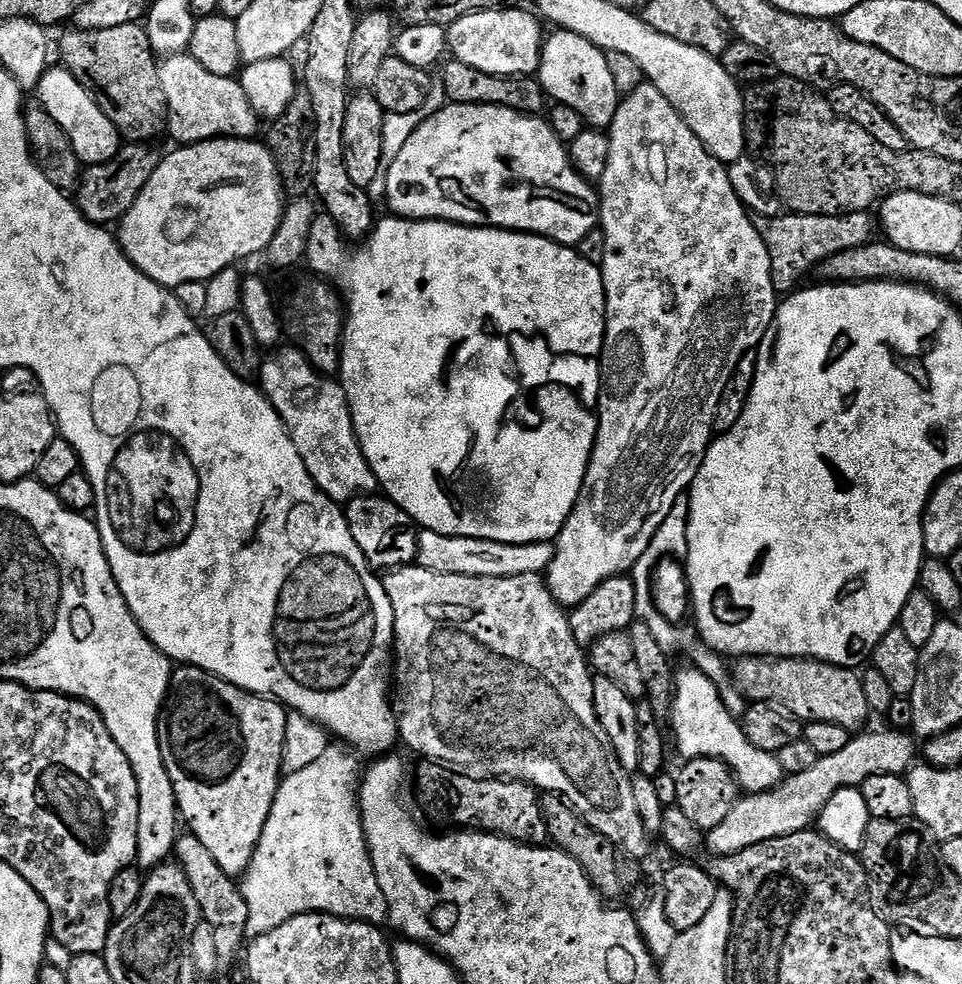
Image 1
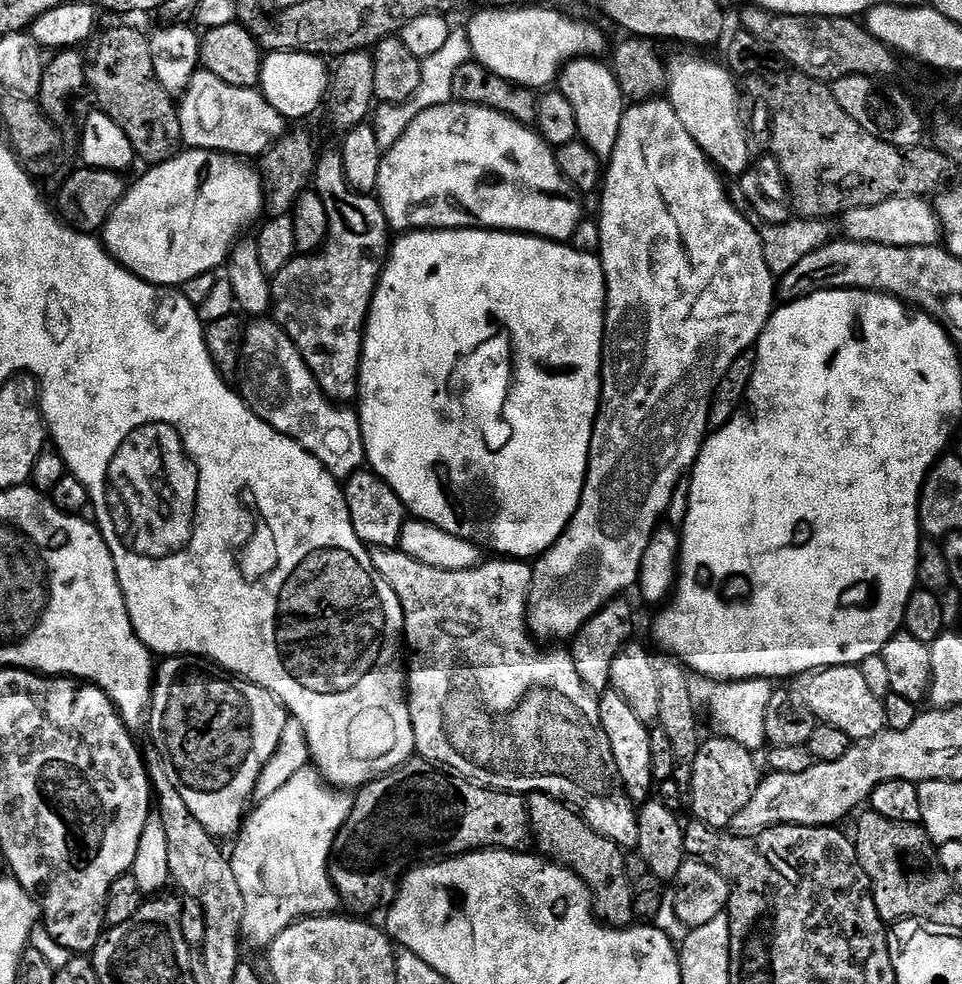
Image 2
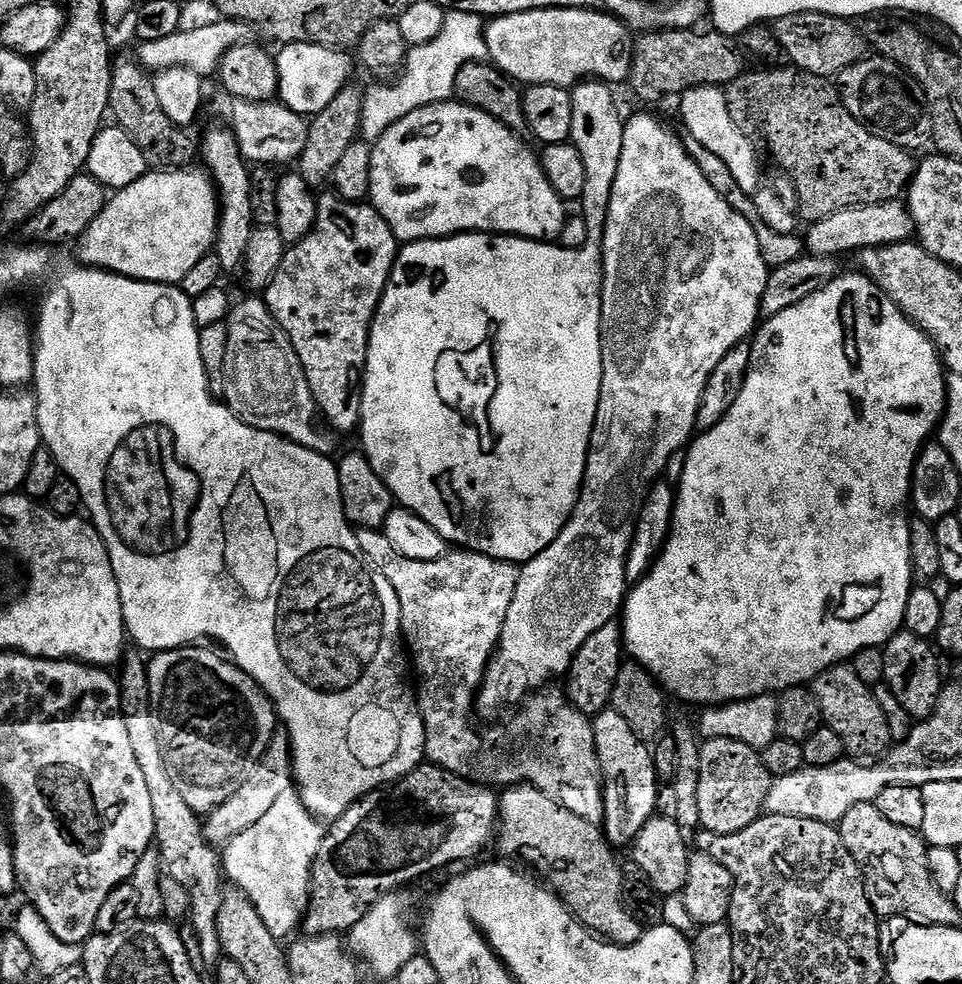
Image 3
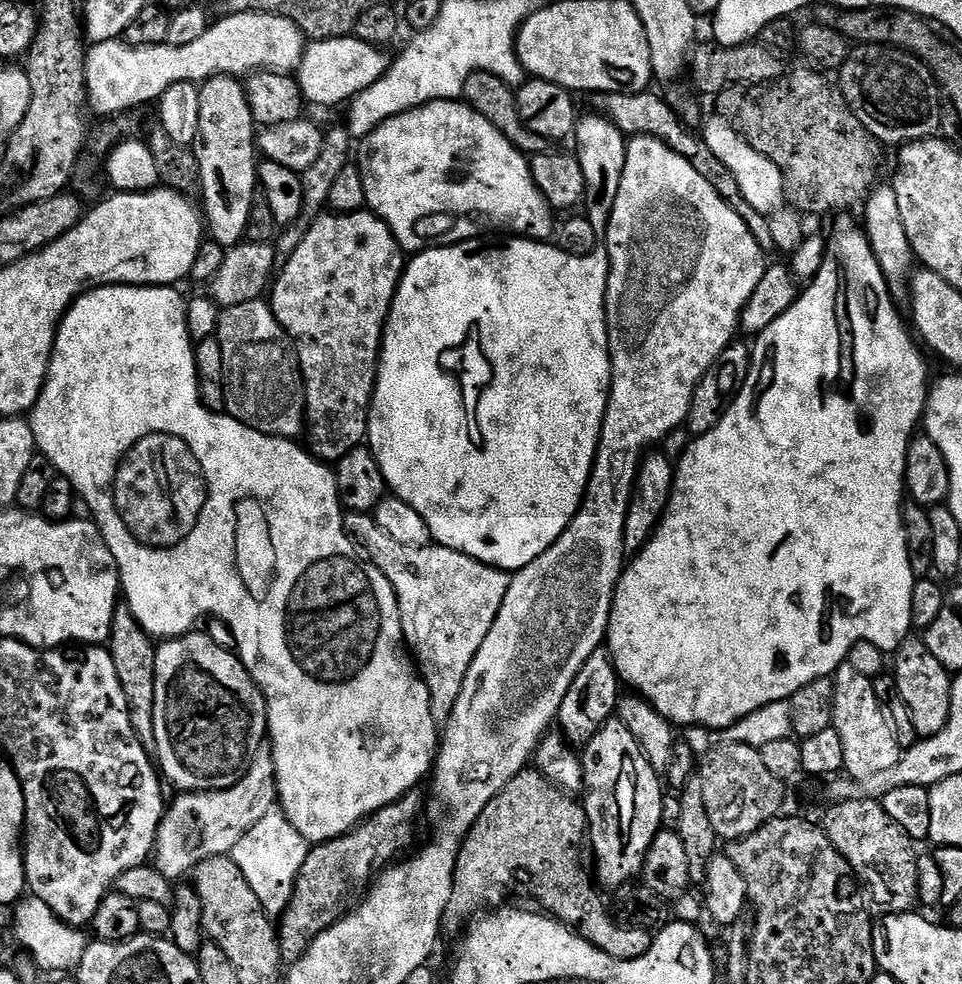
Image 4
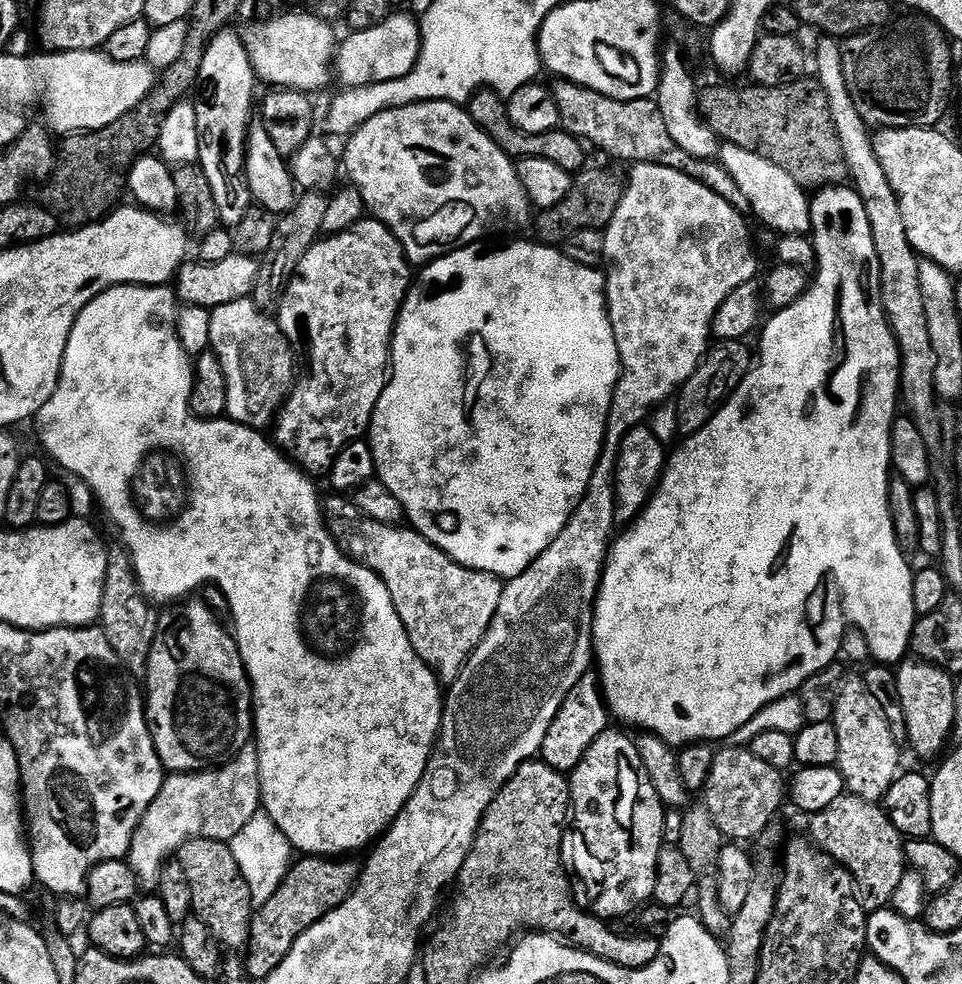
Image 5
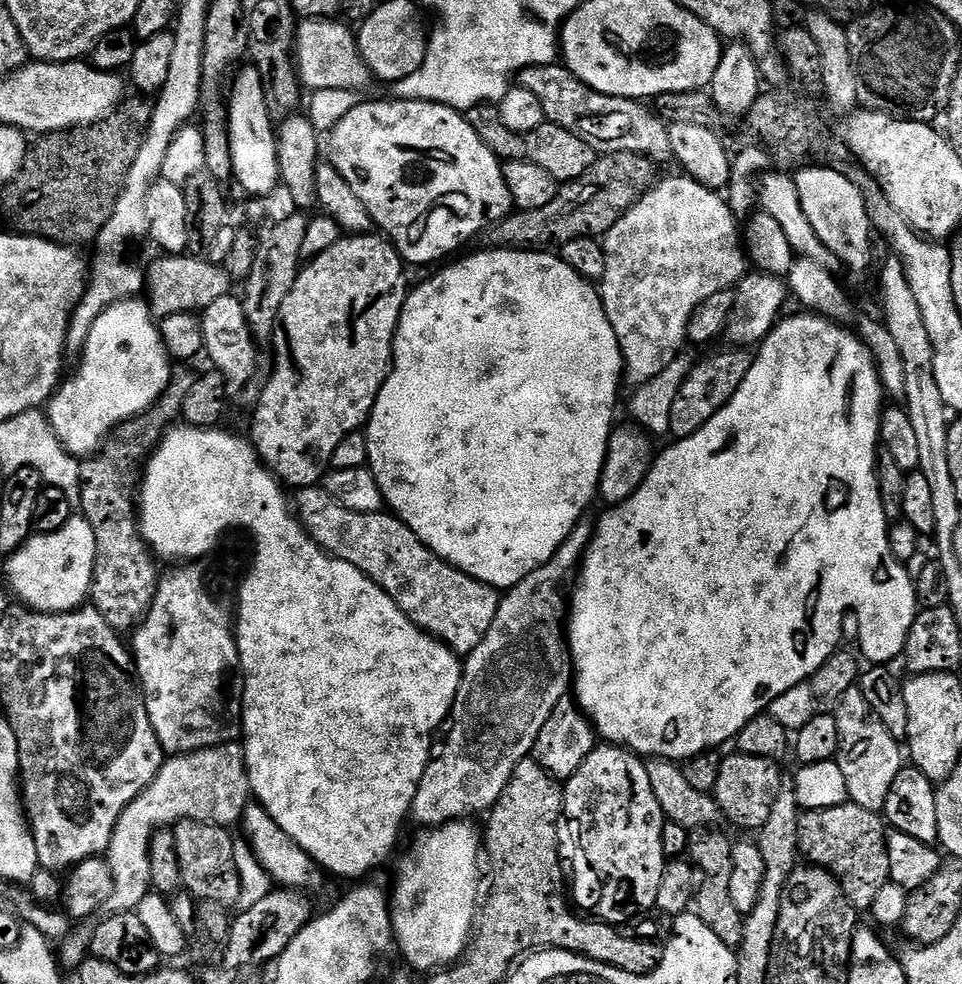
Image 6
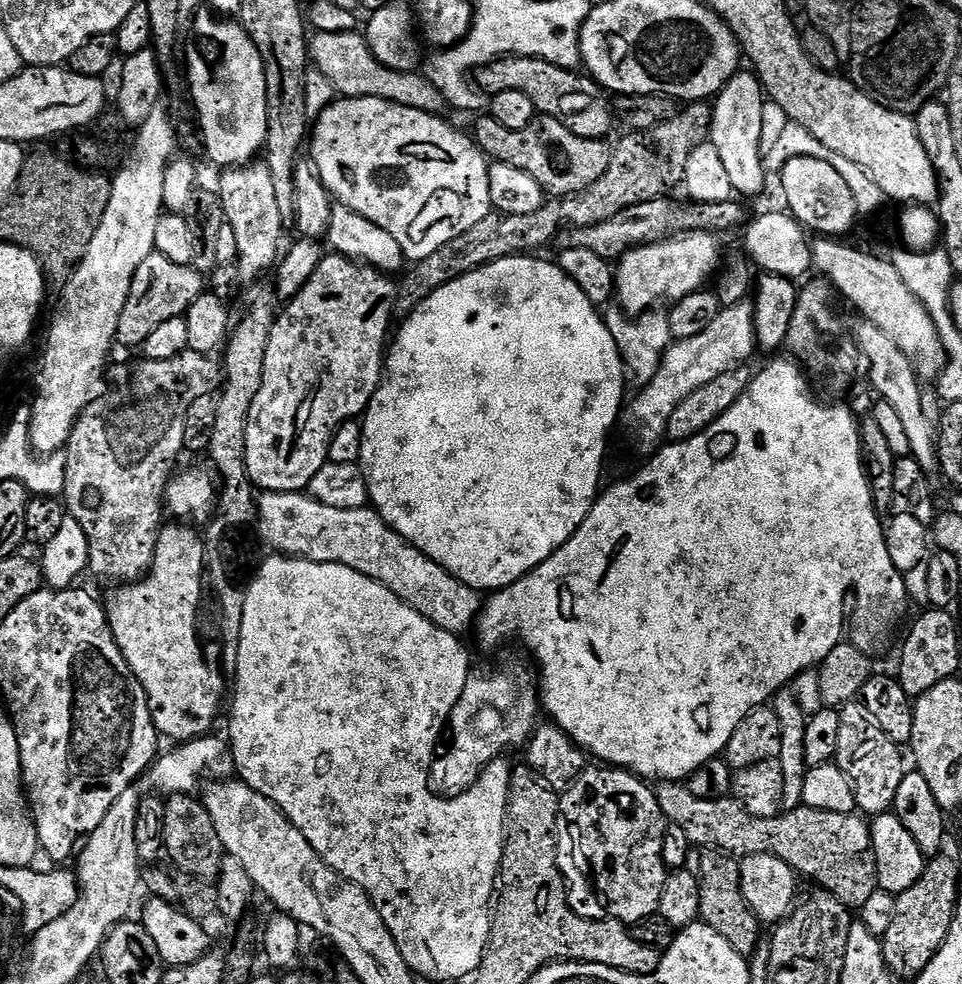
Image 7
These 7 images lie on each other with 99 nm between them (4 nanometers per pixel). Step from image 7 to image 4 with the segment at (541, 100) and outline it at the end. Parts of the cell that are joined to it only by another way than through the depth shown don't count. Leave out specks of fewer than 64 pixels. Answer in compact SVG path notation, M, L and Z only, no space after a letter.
M652 90L638 94L598 92L591 97L591 100L593 106L596 107L593 109L599 115L607 118L625 137L653 136L666 146L670 146L670 150L674 150L674 154L680 154L682 158L686 158L686 162L690 162L690 166L694 166L694 170L698 170L698 174L702 174L702 178L706 178L706 182L710 182L710 186L714 186L714 190L718 190L721 198L740 215L742 222L746 222L750 234L754 234L761 250L766 254L775 253L776 247L774 238L770 235L769 217L754 210L754 206L750 206L750 202L746 202L746 198L742 198L742 190L738 190L738 182L734 182L734 174L730 174L730 170L726 170L726 166L722 166L722 162L718 162L718 157L710 150L710 146L706 146L706 142L699 135L694 136L691 133L693 131L684 124L681 115L677 111L675 113L662 97L655 96L654 92Z

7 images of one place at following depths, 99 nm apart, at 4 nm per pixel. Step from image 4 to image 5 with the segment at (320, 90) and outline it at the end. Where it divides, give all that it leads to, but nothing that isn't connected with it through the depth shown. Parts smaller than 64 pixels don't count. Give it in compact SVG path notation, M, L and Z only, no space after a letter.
M390 15L381 24L370 30L352 32L345 40L341 39L334 53L335 79L337 81L340 79L344 88L361 88L362 86L397 80L410 74L410 70L414 68L420 57L420 25L415 19L411 20L411 18L413 19L411 15L408 16Z

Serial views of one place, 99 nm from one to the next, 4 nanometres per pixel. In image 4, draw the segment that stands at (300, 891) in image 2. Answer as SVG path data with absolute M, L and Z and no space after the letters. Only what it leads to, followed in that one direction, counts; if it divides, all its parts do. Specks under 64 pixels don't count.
M279 810L268 812L266 818L262 818L262 822L258 822L258 826L254 826L254 830L250 830L238 846L234 846L230 853L232 861L238 870L242 870L242 878L246 878L250 890L258 894L258 902L262 902L269 917L278 918L286 910L309 847L308 841L294 830L292 823Z

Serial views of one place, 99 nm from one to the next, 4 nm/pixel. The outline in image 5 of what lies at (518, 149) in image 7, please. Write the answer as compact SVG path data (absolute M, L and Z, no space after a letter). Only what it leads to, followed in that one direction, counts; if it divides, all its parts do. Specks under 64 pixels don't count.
M481 88L479 92L475 92L472 99L467 101L466 110L470 114L470 118L474 118L476 125L508 156L513 158L523 158L525 156L546 158L546 162L555 162L557 166L562 166L562 170L573 174L579 173L585 167L585 145L577 136L572 136L563 130L547 132L546 134L526 134L518 131L518 129L512 127L510 122L505 97L499 96L490 88Z

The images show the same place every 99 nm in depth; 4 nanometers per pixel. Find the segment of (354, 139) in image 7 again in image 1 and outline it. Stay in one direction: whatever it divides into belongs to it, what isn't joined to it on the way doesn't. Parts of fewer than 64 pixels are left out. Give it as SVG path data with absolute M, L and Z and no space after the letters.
M445 103L414 134L410 134L406 146L402 146L398 158L387 165L386 175L386 204L393 208L397 217L405 220L447 220L449 224L466 224L469 226L491 226L519 232L521 234L531 234L533 236L545 236L556 244L567 244L578 246L586 234L590 234L600 223L600 197L597 189L588 183L582 174L572 165L572 160L568 156L565 141L554 134L552 125L547 119L540 116L524 116L521 112L515 112L509 108L499 108L498 106L486 106L485 104L454 104Z

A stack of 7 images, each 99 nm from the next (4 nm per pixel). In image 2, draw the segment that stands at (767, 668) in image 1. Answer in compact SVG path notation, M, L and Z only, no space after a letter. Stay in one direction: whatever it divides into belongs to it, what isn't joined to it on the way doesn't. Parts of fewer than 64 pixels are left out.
M847 664L833 668L817 668L815 672L801 672L791 684L790 688L796 699L801 700L816 715L819 723L842 730L842 734L846 734L854 742L869 740L885 731L884 701L874 698L859 667Z

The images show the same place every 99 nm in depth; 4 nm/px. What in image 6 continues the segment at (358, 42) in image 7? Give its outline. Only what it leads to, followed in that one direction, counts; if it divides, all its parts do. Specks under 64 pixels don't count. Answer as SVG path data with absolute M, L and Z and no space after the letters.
M306 20L296 29L294 63L300 83L308 90L338 90L359 93L374 77L360 57L357 37L347 23L336 20Z

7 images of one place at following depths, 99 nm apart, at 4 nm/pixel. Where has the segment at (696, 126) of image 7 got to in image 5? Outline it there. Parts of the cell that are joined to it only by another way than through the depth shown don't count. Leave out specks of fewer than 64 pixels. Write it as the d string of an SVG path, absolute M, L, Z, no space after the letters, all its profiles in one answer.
M596 168L593 172L584 170L573 179L570 194L558 206L543 209L535 217L534 229L541 241L549 246L563 245L570 234L578 234L578 230L590 230L591 228L605 229L614 218L614 210L618 210L620 199L624 197L625 185L612 172L603 172Z

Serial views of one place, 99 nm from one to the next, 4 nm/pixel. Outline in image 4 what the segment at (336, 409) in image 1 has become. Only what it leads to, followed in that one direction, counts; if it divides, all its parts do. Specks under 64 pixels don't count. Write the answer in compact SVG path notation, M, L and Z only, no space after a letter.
M258 299L254 302L242 302L242 306L223 309L215 338L222 346L226 396L230 401L226 408L227 415L267 436L299 437L299 432L301 435L306 428L304 371L300 369L300 356L296 352L296 345L272 313L271 303Z

